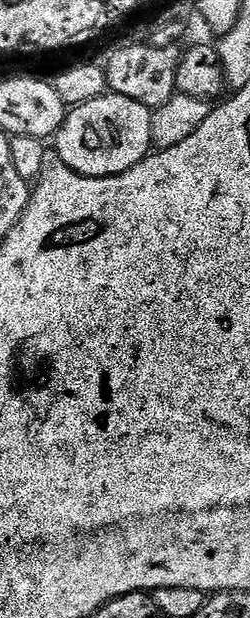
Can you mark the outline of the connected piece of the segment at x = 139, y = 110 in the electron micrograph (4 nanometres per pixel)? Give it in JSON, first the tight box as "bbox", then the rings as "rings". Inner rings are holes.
{"bbox":[53,93,152,179],"rings":[[[114,93],[102,95],[93,101],[81,104],[80,107],[68,110],[67,120],[61,125],[58,135],[54,136],[53,147],[59,151],[65,164],[72,167],[78,175],[90,175],[93,179],[120,175],[146,159],[152,150],[151,113],[152,108],[146,107],[144,103],[138,103],[136,99]]]}

